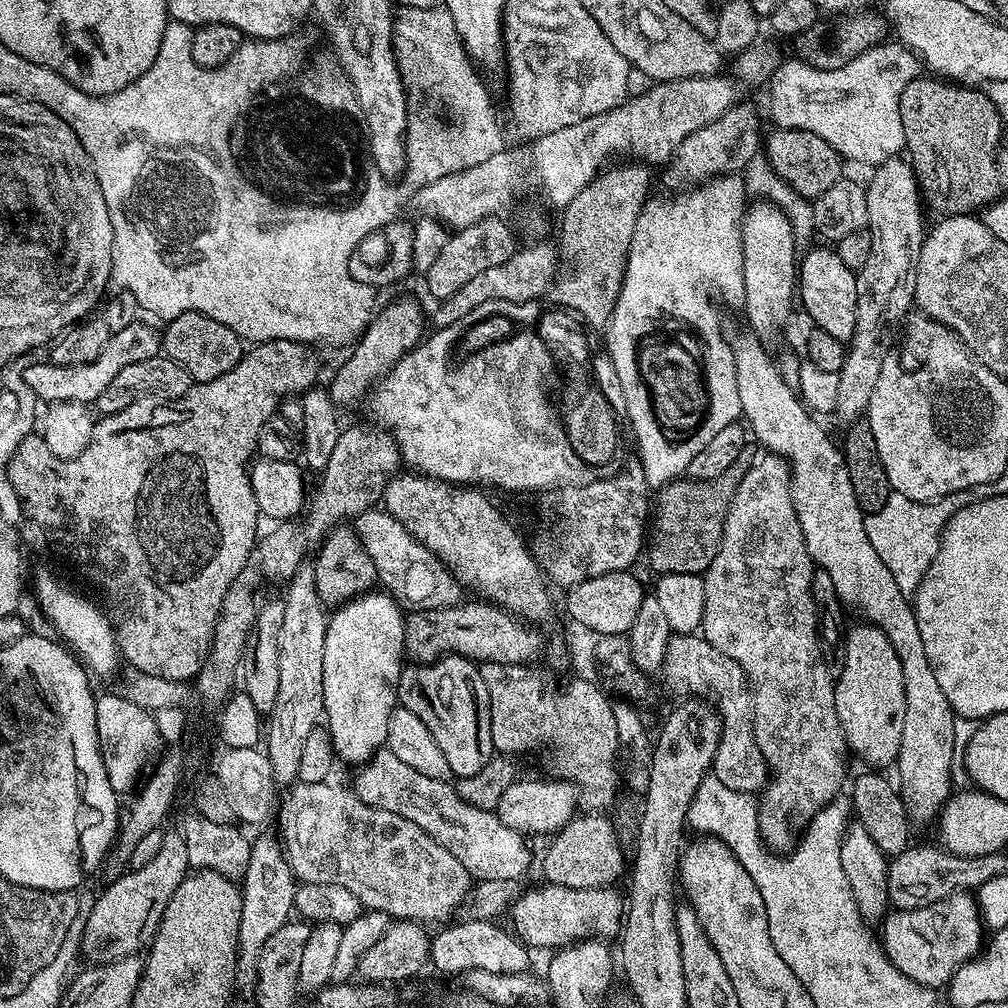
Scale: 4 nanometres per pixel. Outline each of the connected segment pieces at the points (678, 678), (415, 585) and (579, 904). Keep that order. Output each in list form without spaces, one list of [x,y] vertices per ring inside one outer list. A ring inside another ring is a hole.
[[[676,634],[669,639],[668,648],[664,651],[663,674],[665,686],[676,695],[676,698],[707,698],[714,705],[717,714],[720,716],[720,741],[712,759],[711,775],[716,776],[718,782],[722,782],[722,786],[730,786],[730,790],[738,790],[739,792],[747,792],[749,794],[759,793],[764,785],[768,783],[768,767],[762,758],[762,750],[758,750],[758,742],[754,742],[754,730],[752,729],[752,689],[748,686],[748,675],[744,673],[742,666],[738,666],[738,662],[734,662],[734,658],[726,658],[726,654],[722,654],[722,650],[714,650],[714,646],[710,646],[710,642],[706,642],[703,635]]]
[[[373,506],[366,509],[362,515],[355,517],[354,527],[361,546],[374,562],[377,581],[382,588],[384,584],[383,591],[397,604],[408,610],[425,612],[461,603],[462,585],[448,566],[433,552],[426,550],[426,546],[418,543],[406,530],[406,526],[402,526],[398,518],[385,512],[383,507]]]
[[[549,883],[543,887],[529,887],[510,907],[511,931],[529,949],[555,950],[577,940],[615,937],[621,931],[626,908],[615,887],[572,889]]]

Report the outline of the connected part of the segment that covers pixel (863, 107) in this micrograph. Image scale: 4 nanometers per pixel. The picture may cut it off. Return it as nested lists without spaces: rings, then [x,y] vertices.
[[[883,42],[836,70],[816,69],[800,58],[793,59],[785,64],[784,61],[777,63],[767,85],[768,92],[772,95],[772,116],[779,127],[801,128],[818,134],[818,138],[826,138],[826,142],[830,142],[830,146],[834,146],[845,161],[853,160],[856,164],[875,166],[886,162],[891,156],[901,155],[905,143],[900,99],[902,90],[906,90],[909,82],[921,75],[920,57],[899,42]]]

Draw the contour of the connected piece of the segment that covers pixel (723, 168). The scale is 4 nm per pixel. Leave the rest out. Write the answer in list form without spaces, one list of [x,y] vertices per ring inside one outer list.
[[[738,102],[733,108],[726,110],[726,114],[714,118],[714,122],[702,126],[702,130],[694,130],[694,134],[690,134],[690,138],[686,138],[677,146],[676,154],[666,168],[668,180],[672,184],[688,184],[691,180],[698,180],[694,182],[707,182],[713,177],[724,176],[728,173],[743,173],[749,162],[757,159],[759,152],[756,151],[759,148],[761,151],[760,116],[750,105]]]

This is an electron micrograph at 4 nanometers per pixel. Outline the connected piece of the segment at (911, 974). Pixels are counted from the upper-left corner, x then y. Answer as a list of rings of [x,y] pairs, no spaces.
[[[957,890],[946,898],[934,902],[930,906],[922,906],[914,910],[892,910],[882,921],[882,947],[885,955],[893,966],[906,978],[910,978],[919,984],[925,984],[927,988],[943,989],[958,970],[960,964],[977,955],[985,943],[986,925],[980,919],[980,905],[977,897],[968,890]]]

